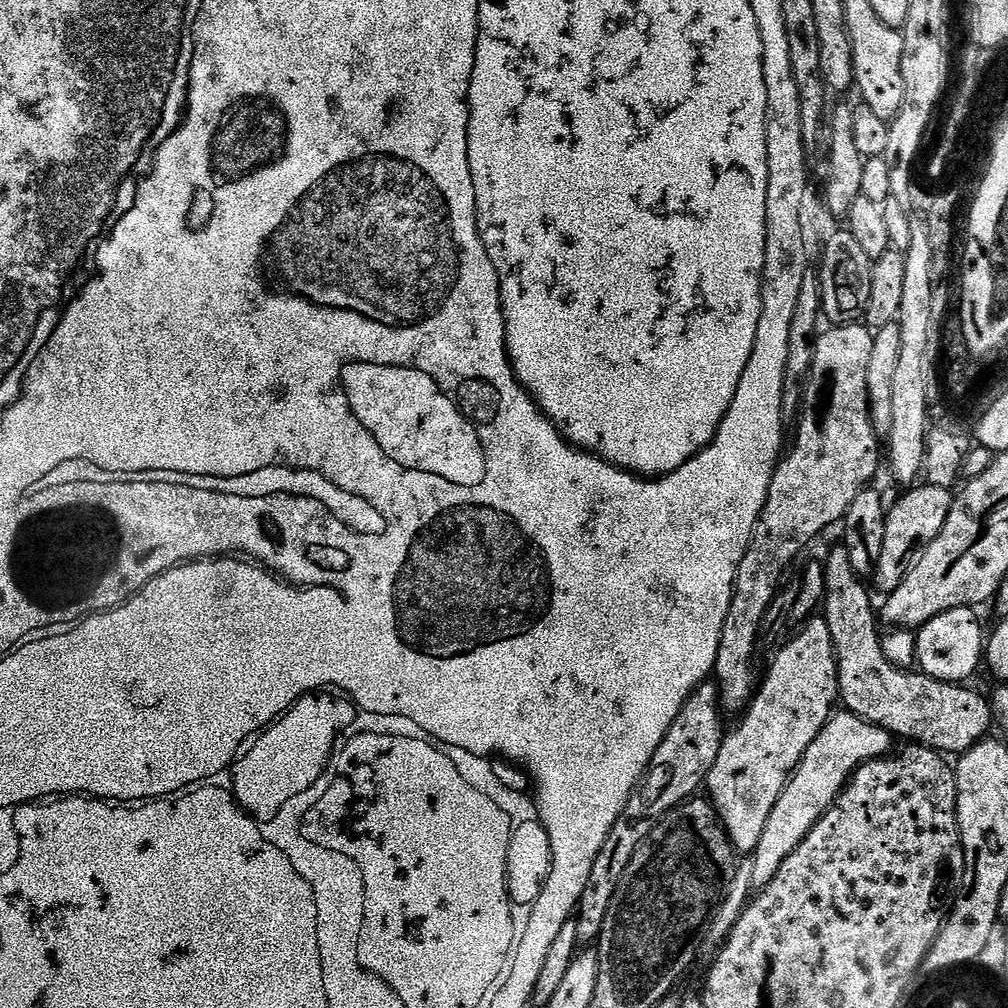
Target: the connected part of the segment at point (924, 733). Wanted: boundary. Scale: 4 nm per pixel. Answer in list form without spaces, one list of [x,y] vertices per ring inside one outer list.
[[[837,546],[832,553],[829,554],[828,560],[823,561],[825,572],[825,596],[822,603],[822,618],[830,626],[830,638],[832,639],[832,645],[836,651],[836,669],[838,670],[838,682],[840,683],[840,700],[843,707],[847,711],[854,713],[858,718],[862,718],[866,722],[870,722],[874,726],[884,728],[888,732],[892,733],[893,737],[904,739],[904,742],[911,742],[913,744],[920,744],[923,748],[932,748],[934,751],[941,754],[949,754],[948,752],[956,752],[955,754],[963,754],[971,750],[975,744],[980,743],[989,735],[988,732],[991,728],[994,728],[994,713],[992,711],[992,705],[989,697],[979,696],[974,689],[968,688],[972,686],[965,686],[964,684],[947,684],[941,680],[935,680],[929,676],[925,676],[923,672],[919,670],[905,670],[894,666],[886,658],[886,654],[880,648],[880,642],[882,639],[882,628],[878,623],[878,612],[872,609],[872,596],[868,593],[868,588],[863,579],[856,575],[854,566],[850,566],[850,554],[847,548],[843,546]]]

